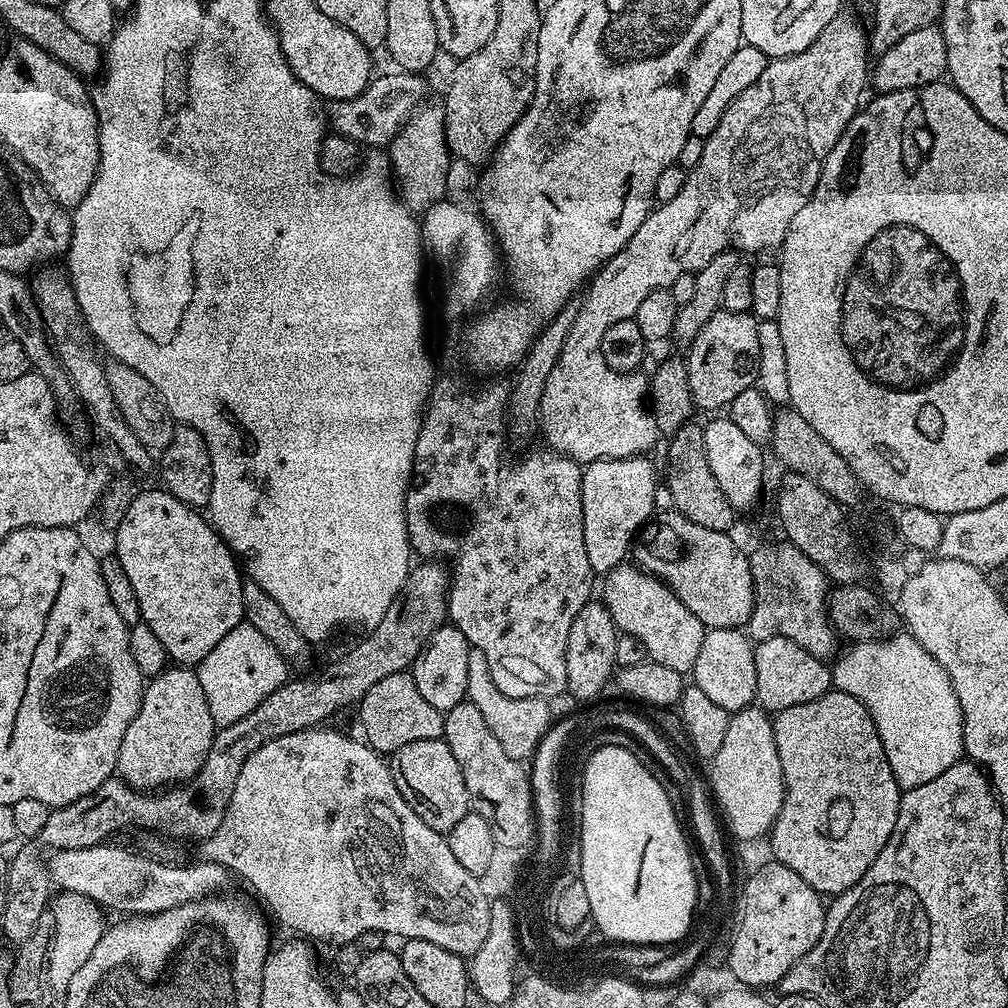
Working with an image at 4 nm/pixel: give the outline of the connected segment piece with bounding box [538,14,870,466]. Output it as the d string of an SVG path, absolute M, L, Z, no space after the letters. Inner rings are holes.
M841 14L832 19L830 26L826 26L826 30L822 30L822 34L818 34L818 38L814 38L806 50L793 56L769 59L758 82L746 86L746 90L742 90L742 94L730 102L730 110L722 114L718 130L706 137L702 158L698 166L688 172L688 181L682 186L678 198L670 198L670 202L653 207L646 222L634 230L634 238L630 238L624 249L614 254L614 258L607 260L591 277L587 285L588 293L584 301L579 301L576 309L574 326L570 326L562 352L550 370L550 378L546 378L546 390L542 390L538 432L544 435L548 443L545 445L551 451L569 456L581 466L595 460L651 453L658 433L656 419L646 407L646 397L650 392L649 377L643 376L640 370L610 370L599 349L602 334L606 334L614 322L633 319L646 294L671 289L672 283L678 278L702 270L702 266L706 266L714 254L729 250L747 254L760 252L763 248L779 249L794 214L798 214L798 210L802 210L802 206L806 206L814 194L825 158L830 150L834 150L838 138L842 138L848 123L856 117L862 104L860 95L869 80L869 33L865 29L863 32L847 14Z

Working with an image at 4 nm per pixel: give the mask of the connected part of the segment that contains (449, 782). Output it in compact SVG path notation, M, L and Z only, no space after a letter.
M443 738L426 742L410 742L410 746L402 746L391 753L390 767L394 786L398 786L398 794L410 802L410 810L426 822L434 830L447 834L451 828L458 826L462 818L470 810L466 782L462 778L462 769L454 759L450 746Z

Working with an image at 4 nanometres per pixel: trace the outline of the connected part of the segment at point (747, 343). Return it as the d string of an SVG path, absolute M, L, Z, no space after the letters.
M715 312L700 328L686 352L688 389L693 405L727 409L731 401L756 384L756 364L760 361L758 321L751 312Z

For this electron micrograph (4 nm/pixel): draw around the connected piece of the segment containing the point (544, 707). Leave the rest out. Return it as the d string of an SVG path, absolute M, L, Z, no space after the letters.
M469 647L470 662L466 666L466 686L468 687L467 699L472 701L474 706L478 706L478 711L482 713L482 718L486 718L486 726L502 742L502 750L510 754L510 758L521 762L531 761L535 752L542 742L543 736L547 734L554 723L552 708L547 699L535 696L534 698L510 698L494 686L490 678L490 670L486 666L486 654L482 650Z

